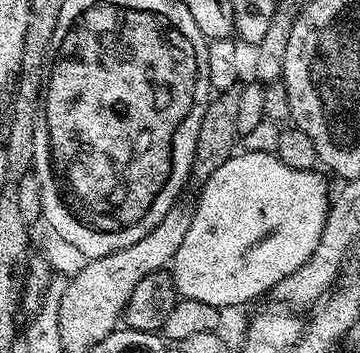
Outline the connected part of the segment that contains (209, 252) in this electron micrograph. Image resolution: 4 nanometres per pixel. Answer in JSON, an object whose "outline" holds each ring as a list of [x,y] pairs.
{"outline":[[[249,150],[233,153],[232,157],[226,160],[226,164],[222,164],[222,168],[218,168],[218,172],[214,172],[214,176],[210,176],[210,180],[203,183],[201,190],[204,191],[201,192],[200,199],[194,202],[190,232],[186,232],[186,240],[182,240],[182,248],[178,248],[178,252],[170,263],[170,273],[176,285],[177,295],[180,298],[198,300],[202,304],[221,308],[244,306],[247,302],[262,297],[263,294],[265,297],[272,291],[274,284],[278,284],[278,280],[286,280],[286,276],[298,272],[298,268],[302,268],[302,264],[306,264],[306,260],[310,260],[310,256],[314,256],[314,248],[318,248],[318,240],[322,240],[322,228],[326,228],[330,189],[328,190],[328,182],[323,176],[325,177],[323,173],[316,170],[290,168],[286,164],[282,164],[282,160],[275,154],[250,152]]]}

